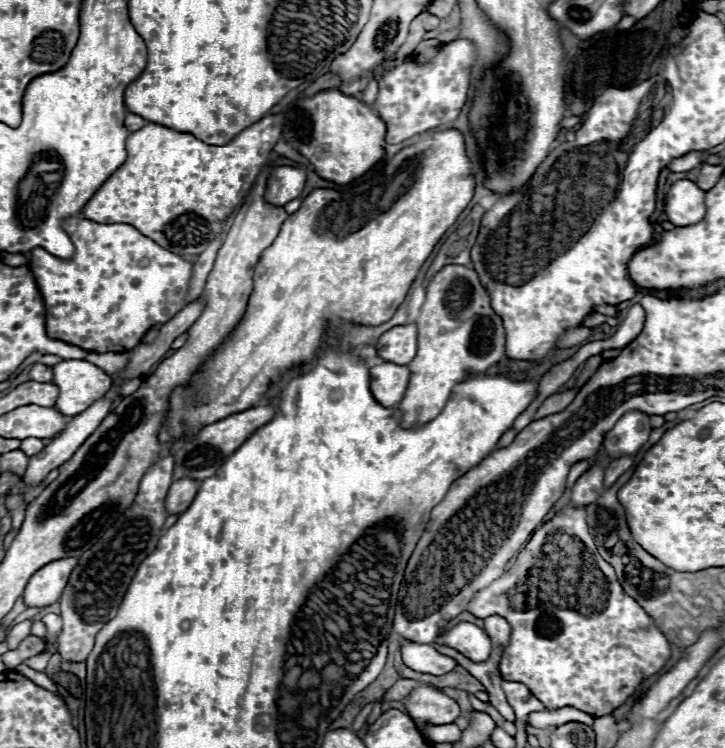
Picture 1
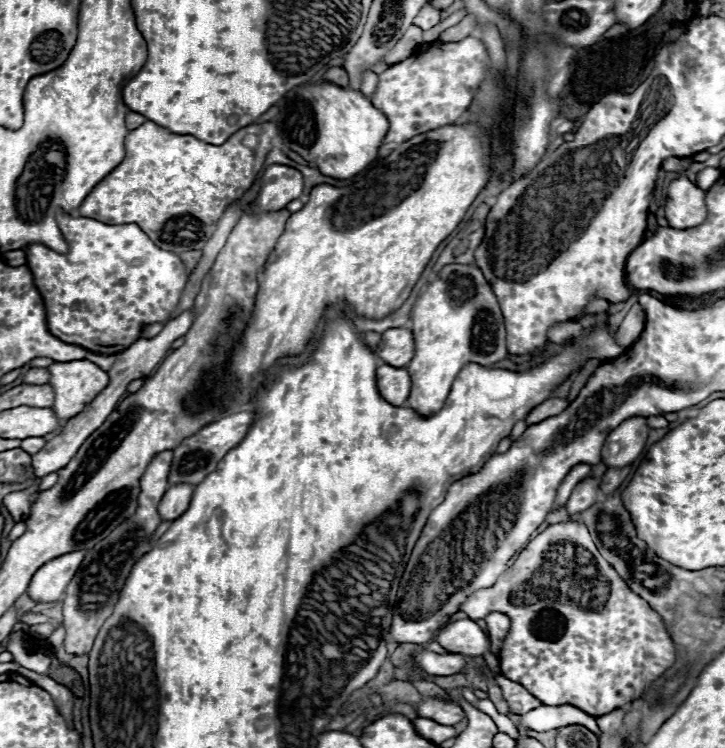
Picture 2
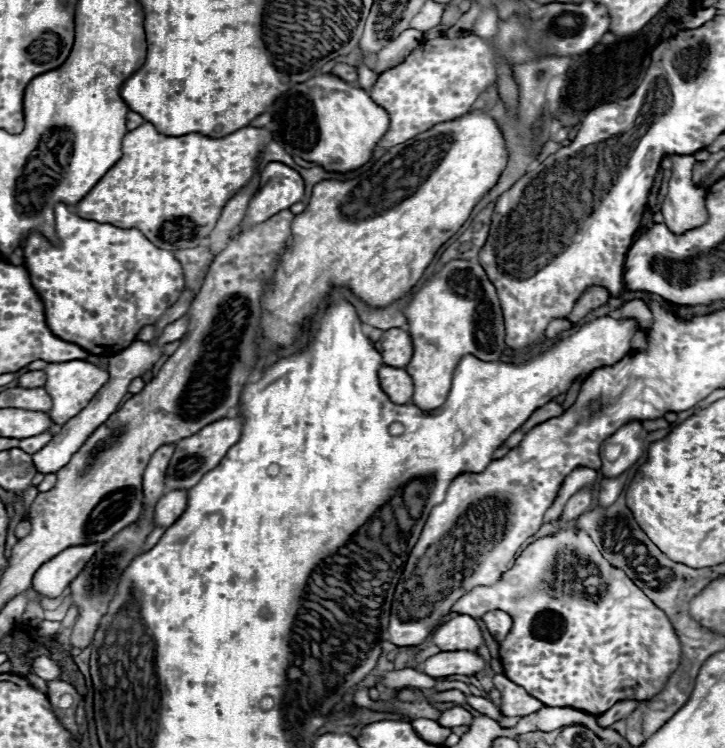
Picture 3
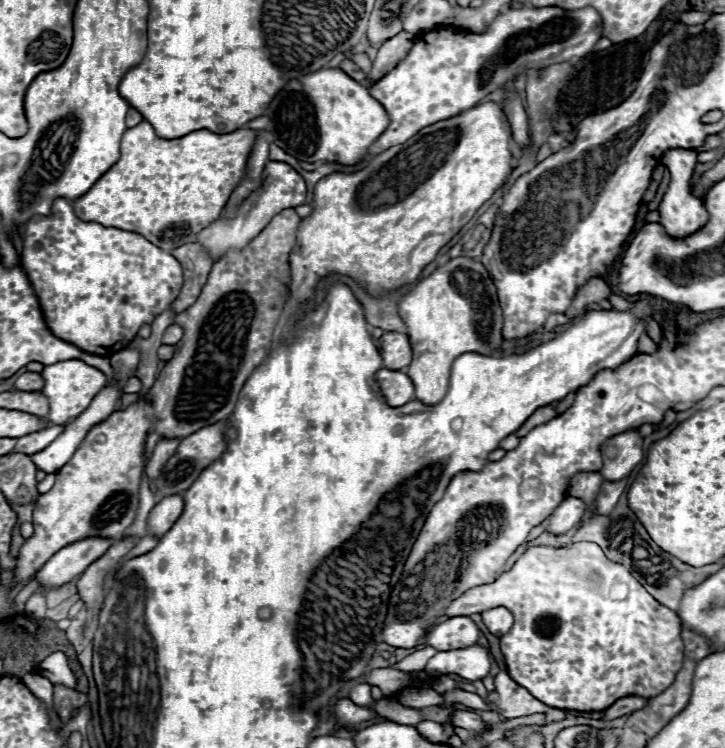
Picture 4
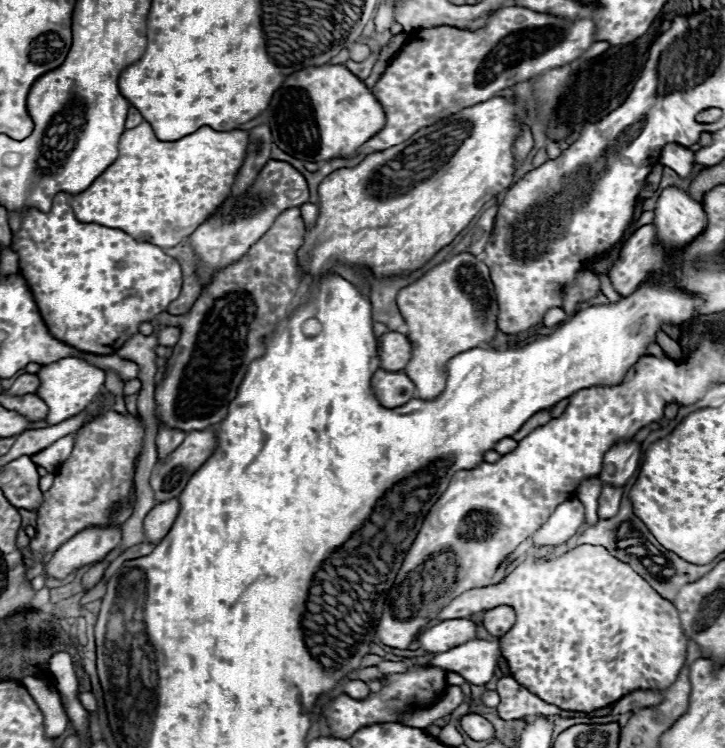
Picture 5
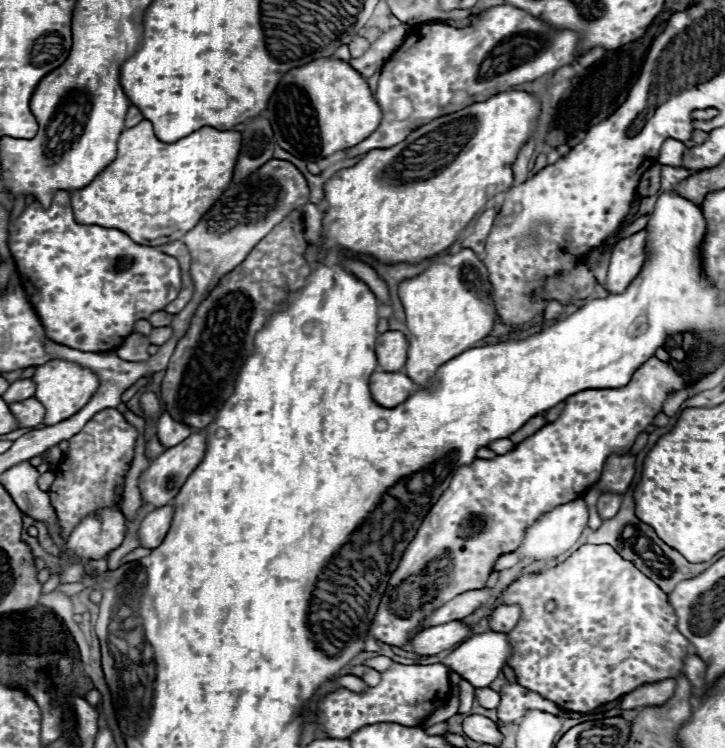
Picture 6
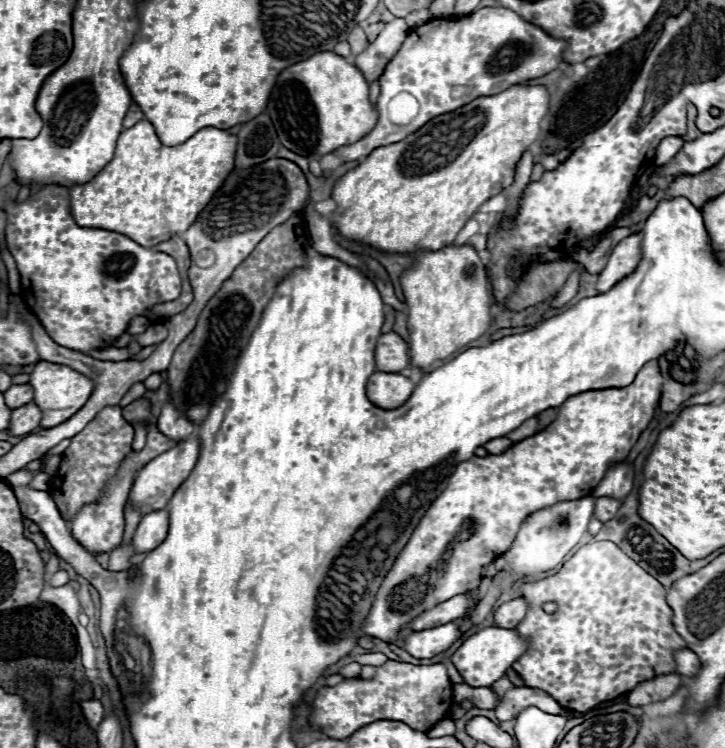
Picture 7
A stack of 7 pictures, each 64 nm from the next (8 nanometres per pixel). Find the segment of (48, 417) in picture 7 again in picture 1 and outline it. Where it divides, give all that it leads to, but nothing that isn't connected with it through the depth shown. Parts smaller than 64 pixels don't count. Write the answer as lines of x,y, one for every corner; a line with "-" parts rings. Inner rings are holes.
64,360
54,368
52,382
60,388
56,408
64,416
76,416
98,398
104,398
112,378
88,360

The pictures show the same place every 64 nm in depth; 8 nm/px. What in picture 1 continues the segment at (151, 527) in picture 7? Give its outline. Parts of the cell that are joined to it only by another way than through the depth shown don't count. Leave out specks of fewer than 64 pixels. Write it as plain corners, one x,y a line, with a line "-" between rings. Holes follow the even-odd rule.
180,478
172,482
168,496
166,496
166,512
168,514
182,514
190,502
194,500
194,494
198,494
198,486
202,482
194,478

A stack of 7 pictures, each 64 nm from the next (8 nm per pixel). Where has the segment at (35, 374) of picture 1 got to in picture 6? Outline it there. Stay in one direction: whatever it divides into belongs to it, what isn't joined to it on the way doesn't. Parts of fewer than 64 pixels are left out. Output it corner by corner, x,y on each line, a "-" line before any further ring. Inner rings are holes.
24,378
24,380
16,380
10,384
10,388
2,394
2,398
6,402
22,402
26,398
32,398
36,392
34,380
32,378

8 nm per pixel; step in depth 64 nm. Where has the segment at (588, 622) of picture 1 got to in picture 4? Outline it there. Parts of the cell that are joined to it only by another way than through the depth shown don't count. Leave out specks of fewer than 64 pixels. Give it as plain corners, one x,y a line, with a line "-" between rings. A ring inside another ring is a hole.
572,542
568,546
562,548
554,548
554,546
530,546
518,560
516,564
504,572
496,582
492,584
484,584
484,586
476,586
468,592
464,592
460,598
456,598
448,608
446,608
446,616
458,616
458,614
482,614
490,608
498,608
498,606
506,606
512,614
514,614
514,626
510,630
510,634
500,638
500,650
504,654
506,660
506,668
508,674
514,682
518,682
520,686
524,686
534,698
538,698
540,702
552,706
552,708
562,708
562,710
580,710
580,712
598,712
598,710
606,710
610,708
616,700
626,698
626,696
642,696
642,698
654,698
658,696
662,690
666,690
672,682
676,672
682,668
682,658
684,658
684,644
680,638
680,620
678,616
668,610
666,606
658,604
648,592
646,588
630,574
630,570
626,570
622,564
610,562
604,552
600,550
600,546
592,544
592,542

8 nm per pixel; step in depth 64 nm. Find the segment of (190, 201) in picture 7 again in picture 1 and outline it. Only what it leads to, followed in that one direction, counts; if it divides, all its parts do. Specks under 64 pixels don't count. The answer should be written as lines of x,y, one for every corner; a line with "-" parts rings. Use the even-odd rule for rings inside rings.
285,112
264,116
226,146
210,146
192,134
146,124
128,136
128,160
88,200
82,216
100,224
130,224
180,256
200,254
222,232
222,220
228,220
242,204
284,124

